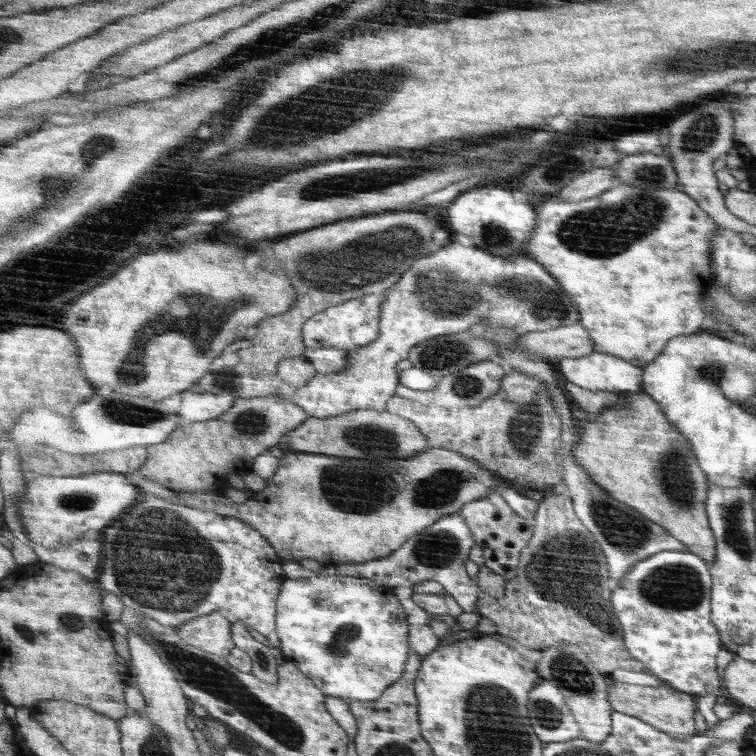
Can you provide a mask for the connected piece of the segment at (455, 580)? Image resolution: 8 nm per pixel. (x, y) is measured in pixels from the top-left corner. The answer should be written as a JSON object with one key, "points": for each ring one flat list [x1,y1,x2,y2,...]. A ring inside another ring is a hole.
{"points":[[458,512,444,515,441,519,438,519,438,522,434,523,433,526,425,528,425,530,411,536,400,548,398,548,397,551,394,551,392,554,384,558,365,563,346,563,341,565,326,564,326,567,314,572,303,567,299,562,290,560,285,562,285,574,286,579,293,580,310,579,313,578,313,575,346,575,355,578,368,579,372,583,377,583,378,585,393,589,404,586,414,587,421,583,435,581,438,582,444,588,445,592,450,594,450,596,452,596,452,598,454,598,454,600,456,600,467,613,478,613,478,615,482,616,482,614,474,608,474,606,476,606,474,602,476,602,476,598,478,598,479,587,476,586,476,582,472,582,472,580,468,578,468,574,466,574,466,570,464,570,464,568,466,568,464,564,466,564,466,560,468,560,468,552,474,548,474,545,476,545,476,541,472,536,472,531,470,531,468,525,464,522,464,517]]}

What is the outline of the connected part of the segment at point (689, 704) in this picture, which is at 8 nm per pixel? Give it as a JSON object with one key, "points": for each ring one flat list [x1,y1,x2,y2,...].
{"points":[[617,680,608,686,607,690,608,703,616,712,638,717,640,720,653,725,654,728,658,728,660,732,666,732,668,736,674,736,674,738,686,740,686,738,696,734,694,712,697,709,697,701,690,693,676,690,668,684,651,687,623,683]]}

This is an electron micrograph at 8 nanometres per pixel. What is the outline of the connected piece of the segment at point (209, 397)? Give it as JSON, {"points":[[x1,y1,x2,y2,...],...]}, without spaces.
{"points":[[223,389,220,394,213,394,210,391,205,393,182,392,180,409,178,415,190,422,200,422,218,418,233,406,235,398,234,392]]}

